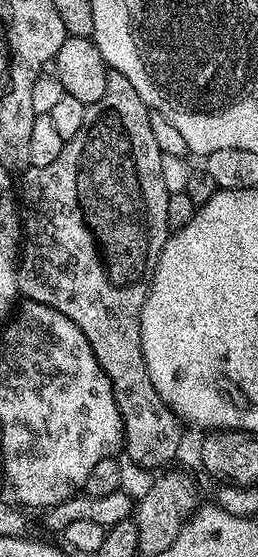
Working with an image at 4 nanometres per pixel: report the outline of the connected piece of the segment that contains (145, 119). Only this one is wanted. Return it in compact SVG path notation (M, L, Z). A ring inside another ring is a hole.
M110 70L106 74L106 85L104 86L104 98L100 102L86 105L84 114L84 126L76 134L76 138L65 141L62 146L60 158L52 162L52 166L43 168L27 167L21 173L20 179L20 208L24 213L24 239L20 244L20 263L18 266L18 291L25 299L32 302L40 302L44 306L52 306L60 310L88 338L88 346L92 348L92 354L100 362L104 374L110 379L110 385L116 398L116 406L120 410L122 419L122 439L124 441L124 456L134 464L142 468L165 469L178 456L178 447L182 444L183 421L178 419L177 414L160 398L156 386L152 386L152 378L148 378L148 366L144 362L144 350L140 338L140 313L146 301L146 295L150 292L150 283L154 277L154 268L162 253L162 247L166 245L166 237L171 235L172 230L168 226L168 198L170 192L164 188L163 175L160 172L162 152L156 146L156 138L152 134L152 122L150 121L150 109L146 107L140 94L132 87L132 82L124 78L124 74Z

